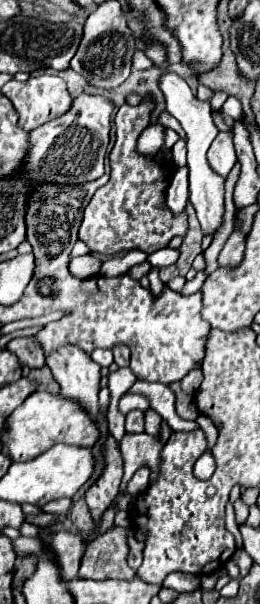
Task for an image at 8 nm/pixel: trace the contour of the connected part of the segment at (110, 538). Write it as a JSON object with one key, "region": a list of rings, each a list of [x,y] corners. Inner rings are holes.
{"region":[[[112,528],[102,536],[86,544],[80,578],[106,580],[106,578],[134,578],[134,570],[128,566],[128,528]]]}

